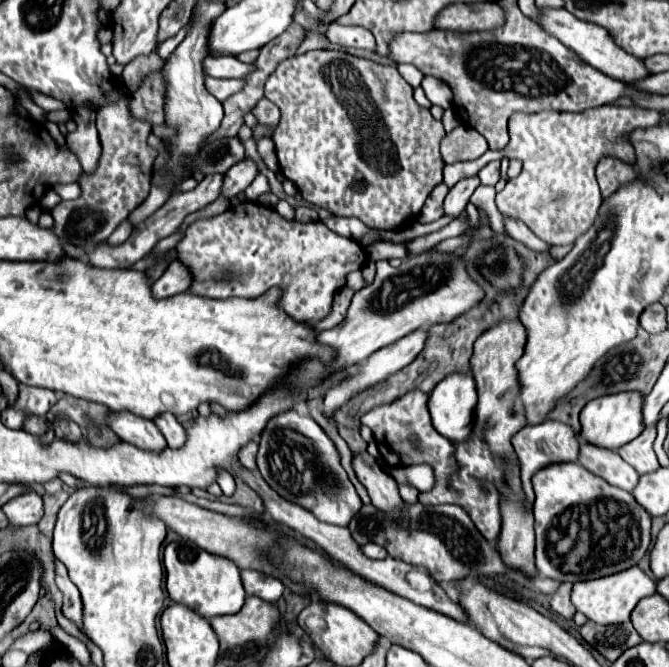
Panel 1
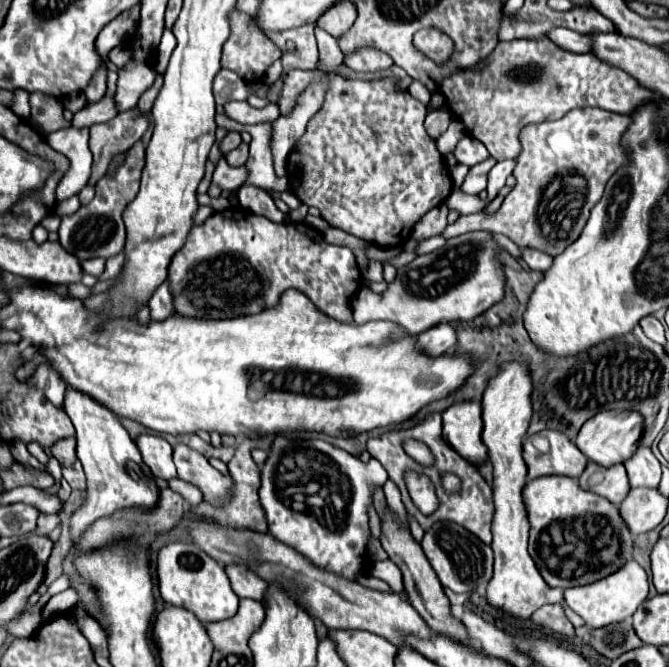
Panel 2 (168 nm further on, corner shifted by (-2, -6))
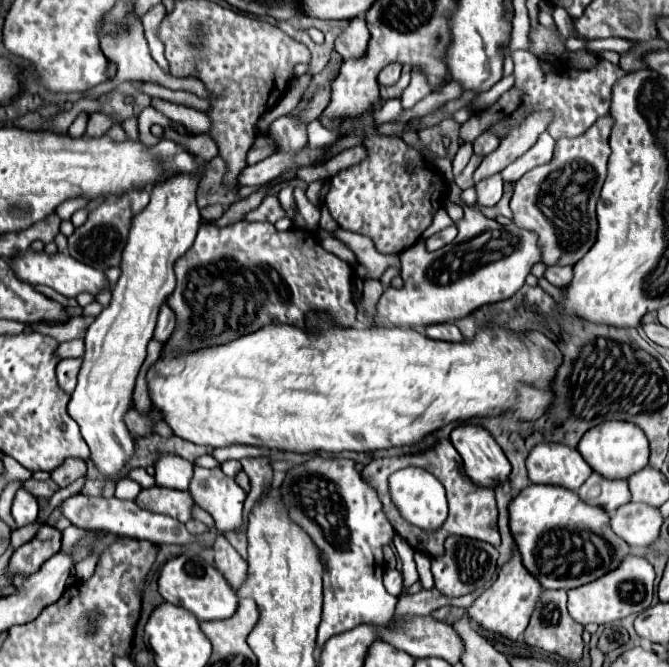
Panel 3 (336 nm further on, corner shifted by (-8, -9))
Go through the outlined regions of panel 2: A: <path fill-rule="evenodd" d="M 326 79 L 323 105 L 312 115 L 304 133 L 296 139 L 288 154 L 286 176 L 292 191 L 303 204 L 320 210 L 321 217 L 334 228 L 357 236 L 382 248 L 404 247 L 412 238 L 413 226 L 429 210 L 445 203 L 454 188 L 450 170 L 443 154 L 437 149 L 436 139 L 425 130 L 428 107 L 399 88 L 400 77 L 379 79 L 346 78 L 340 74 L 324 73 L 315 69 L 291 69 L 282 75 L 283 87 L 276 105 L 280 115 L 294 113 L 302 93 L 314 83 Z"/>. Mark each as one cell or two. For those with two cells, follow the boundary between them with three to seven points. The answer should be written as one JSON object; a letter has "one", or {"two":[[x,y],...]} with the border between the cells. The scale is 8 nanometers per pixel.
{"A":"one"}

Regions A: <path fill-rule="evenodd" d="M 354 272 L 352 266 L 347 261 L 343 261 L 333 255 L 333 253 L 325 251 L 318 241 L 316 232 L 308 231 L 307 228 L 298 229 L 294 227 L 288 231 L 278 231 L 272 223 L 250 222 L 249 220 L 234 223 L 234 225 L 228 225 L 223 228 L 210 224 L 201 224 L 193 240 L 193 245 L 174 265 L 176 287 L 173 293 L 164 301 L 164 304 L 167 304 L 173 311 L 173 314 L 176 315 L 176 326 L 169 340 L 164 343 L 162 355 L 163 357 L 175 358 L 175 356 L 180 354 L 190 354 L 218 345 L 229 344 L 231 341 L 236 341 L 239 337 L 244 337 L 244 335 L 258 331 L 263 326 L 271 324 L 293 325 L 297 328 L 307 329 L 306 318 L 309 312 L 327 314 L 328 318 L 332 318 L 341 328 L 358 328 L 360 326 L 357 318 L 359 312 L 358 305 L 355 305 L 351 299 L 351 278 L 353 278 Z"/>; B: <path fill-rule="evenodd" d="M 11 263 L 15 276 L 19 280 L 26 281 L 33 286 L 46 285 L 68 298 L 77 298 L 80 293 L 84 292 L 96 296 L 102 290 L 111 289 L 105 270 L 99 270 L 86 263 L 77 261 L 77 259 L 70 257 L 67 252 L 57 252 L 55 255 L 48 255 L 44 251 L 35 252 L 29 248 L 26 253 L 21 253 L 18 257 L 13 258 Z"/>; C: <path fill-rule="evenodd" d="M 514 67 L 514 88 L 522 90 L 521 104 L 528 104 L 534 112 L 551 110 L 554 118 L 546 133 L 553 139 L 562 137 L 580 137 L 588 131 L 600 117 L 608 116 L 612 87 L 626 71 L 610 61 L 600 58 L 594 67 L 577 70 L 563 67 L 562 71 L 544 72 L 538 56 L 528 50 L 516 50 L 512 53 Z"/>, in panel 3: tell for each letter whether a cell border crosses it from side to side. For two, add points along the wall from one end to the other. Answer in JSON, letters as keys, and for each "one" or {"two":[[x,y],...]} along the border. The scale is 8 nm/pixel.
{"A":"one","B":"one","C":"one"}

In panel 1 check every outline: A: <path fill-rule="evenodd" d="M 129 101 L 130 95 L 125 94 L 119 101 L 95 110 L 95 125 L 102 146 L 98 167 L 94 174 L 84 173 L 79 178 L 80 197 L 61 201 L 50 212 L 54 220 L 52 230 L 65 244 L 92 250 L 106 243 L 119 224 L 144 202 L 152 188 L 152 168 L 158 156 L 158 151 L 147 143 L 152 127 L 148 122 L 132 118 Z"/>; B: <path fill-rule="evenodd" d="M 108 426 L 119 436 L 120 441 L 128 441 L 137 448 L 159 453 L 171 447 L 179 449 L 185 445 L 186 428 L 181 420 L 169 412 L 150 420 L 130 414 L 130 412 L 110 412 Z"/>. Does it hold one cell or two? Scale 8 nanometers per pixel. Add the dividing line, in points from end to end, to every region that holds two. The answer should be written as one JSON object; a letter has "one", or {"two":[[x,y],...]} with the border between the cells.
{"A":"one","B":{"two":[[154,420],[154,424],[160,430],[168,446]]}}

